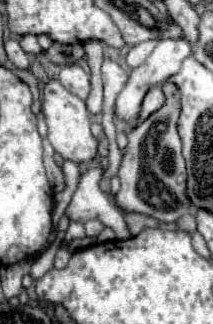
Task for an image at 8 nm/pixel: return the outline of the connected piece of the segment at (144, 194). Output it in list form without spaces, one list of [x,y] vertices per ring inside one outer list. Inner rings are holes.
[[[166,84],[166,106],[154,112],[146,122],[128,132],[128,150],[120,166],[120,190],[114,196],[122,212],[152,216],[160,222],[176,222],[190,210],[186,202],[186,168],[182,162],[182,142],[176,132],[178,120],[178,90]],[[166,200],[166,202],[164,202]]]

